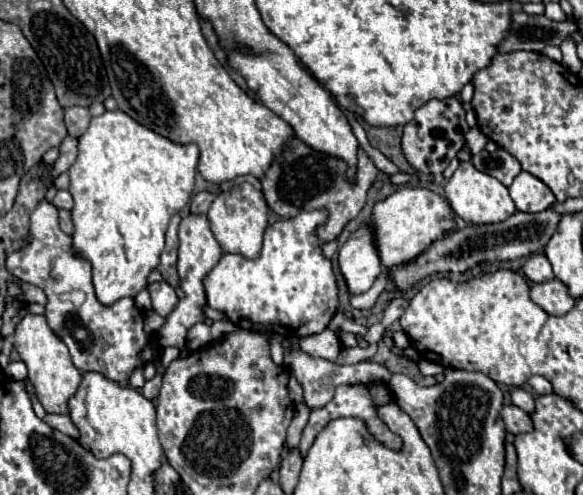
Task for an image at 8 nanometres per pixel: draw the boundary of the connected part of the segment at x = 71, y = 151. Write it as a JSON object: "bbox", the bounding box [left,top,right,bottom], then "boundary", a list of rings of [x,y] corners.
{"bbox":[52,137,78,179],"boundary":[[[66,137],[62,141],[62,145],[58,147],[60,151],[60,157],[56,159],[56,163],[52,165],[52,179],[56,179],[60,173],[68,171],[70,165],[76,161],[76,155],[78,155],[78,141],[72,139],[72,137]]]}

